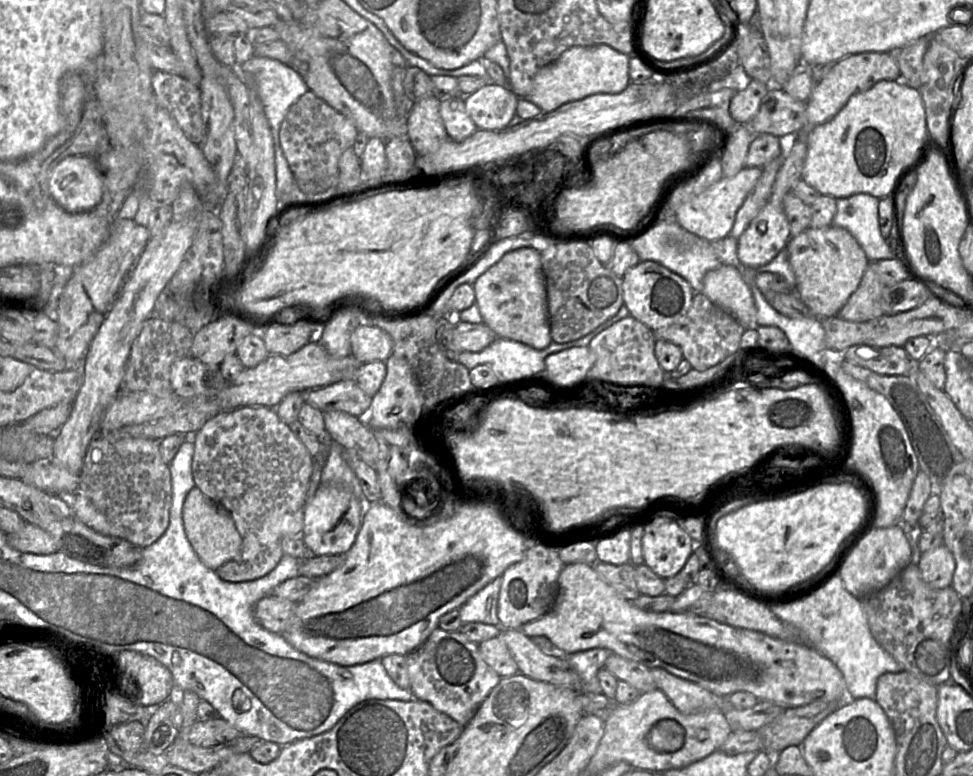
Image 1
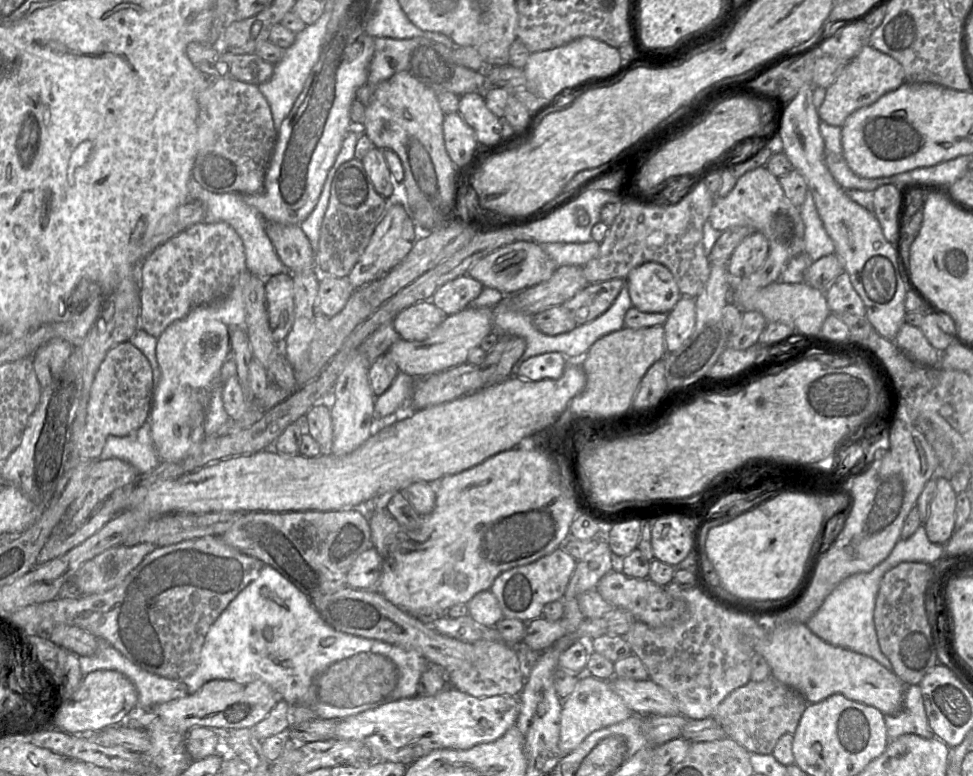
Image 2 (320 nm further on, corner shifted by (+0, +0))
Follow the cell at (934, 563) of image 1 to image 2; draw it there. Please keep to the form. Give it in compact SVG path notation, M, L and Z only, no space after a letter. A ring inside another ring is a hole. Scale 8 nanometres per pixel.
M943 476L934 477L936 477L936 491L924 526L932 543L946 544L956 530L957 494L949 479Z

